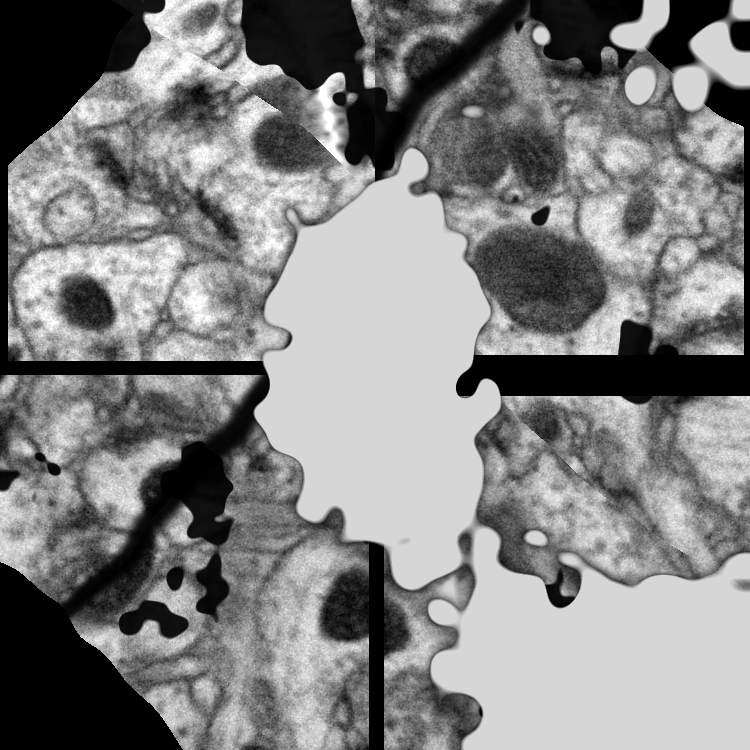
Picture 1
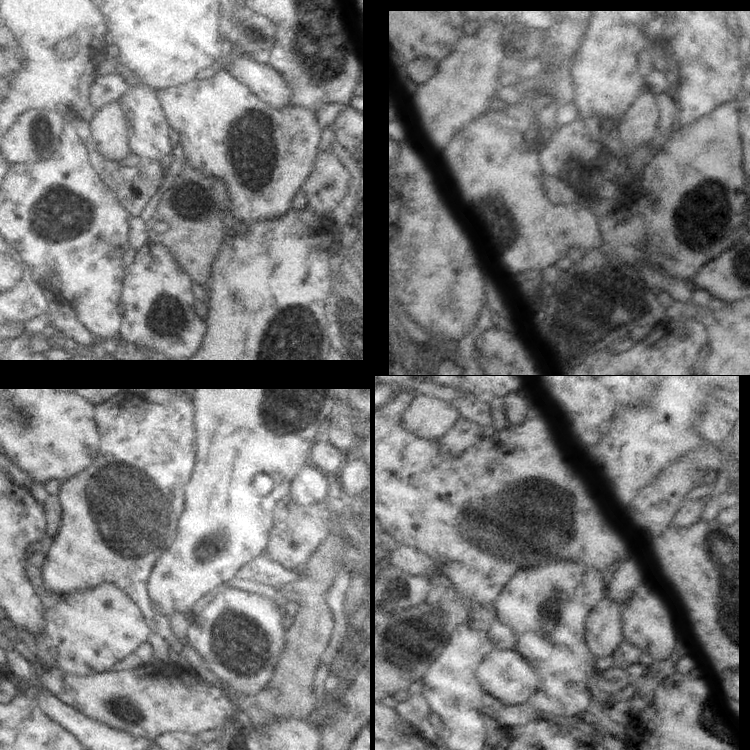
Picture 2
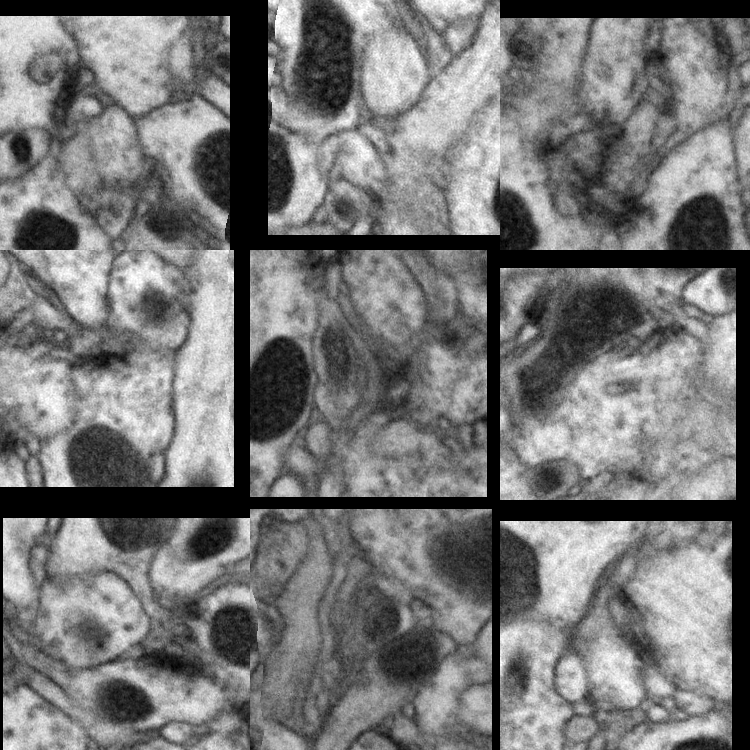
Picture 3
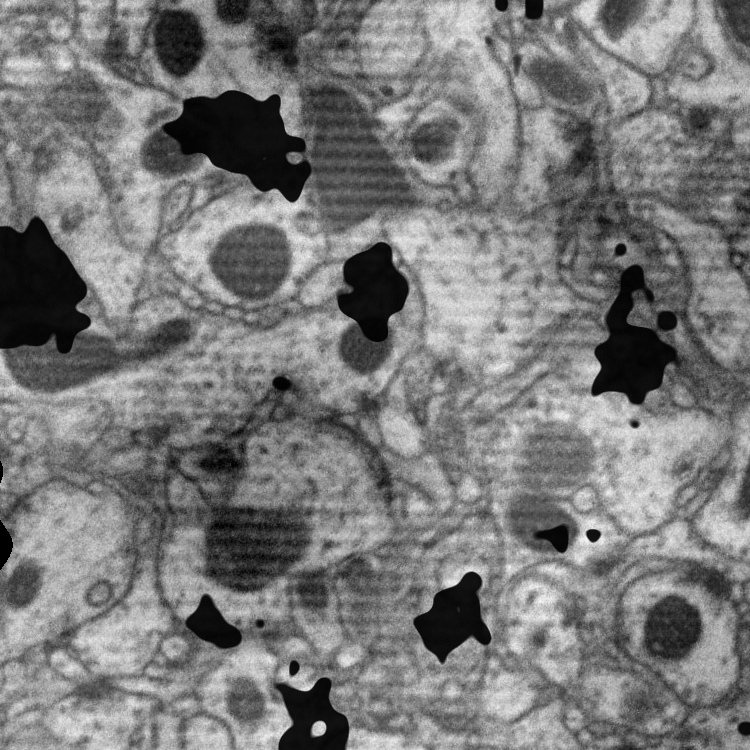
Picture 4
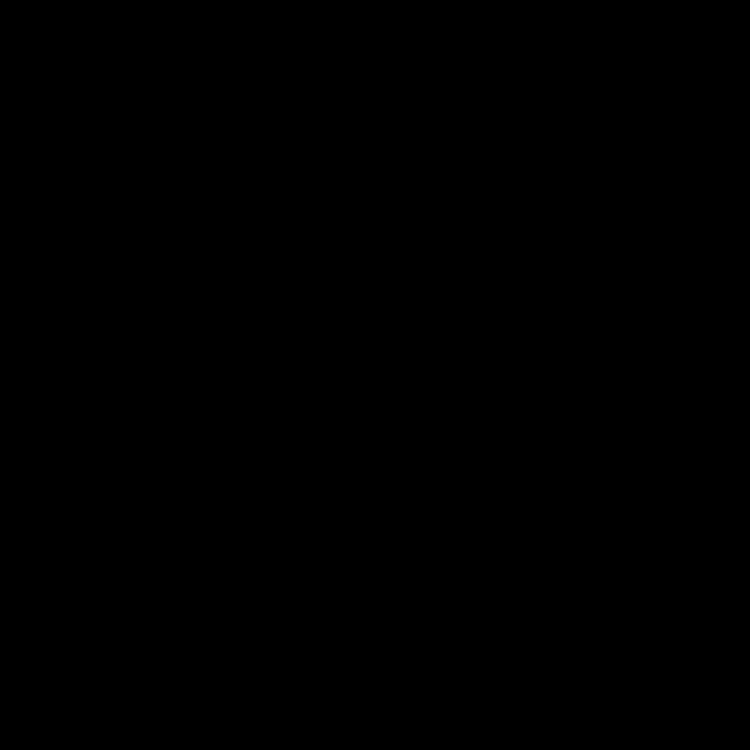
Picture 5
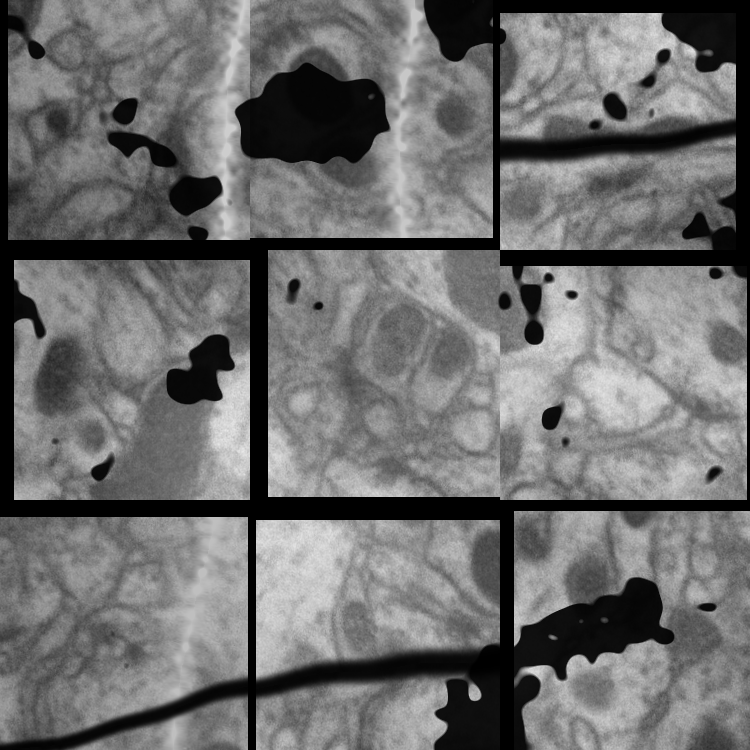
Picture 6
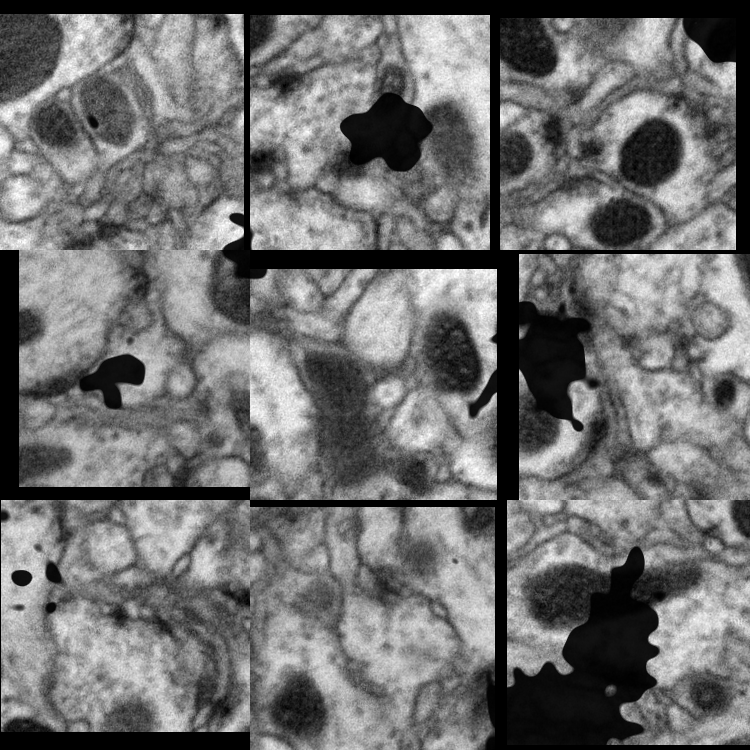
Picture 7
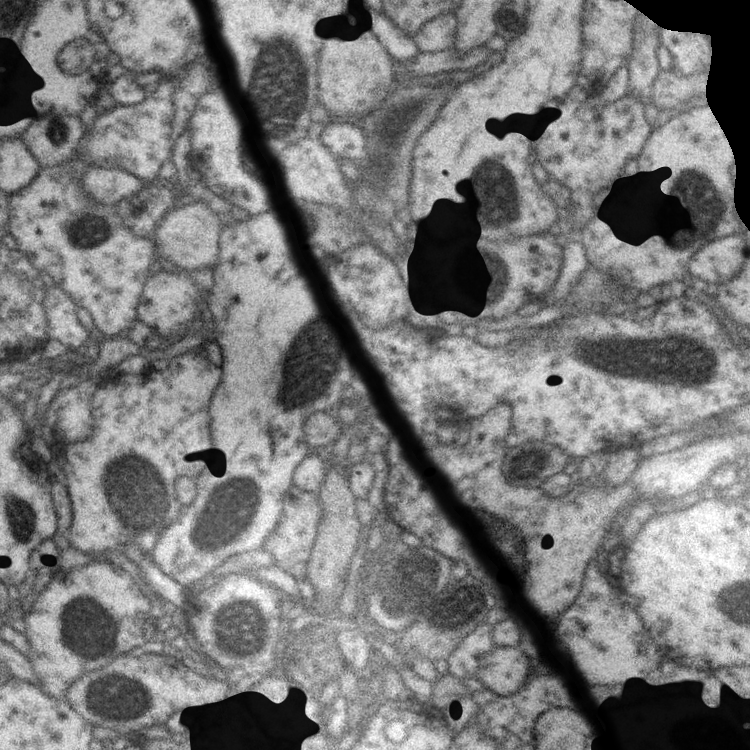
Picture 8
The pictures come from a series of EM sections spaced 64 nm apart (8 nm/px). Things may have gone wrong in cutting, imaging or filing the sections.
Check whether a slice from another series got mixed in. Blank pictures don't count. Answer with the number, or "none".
none

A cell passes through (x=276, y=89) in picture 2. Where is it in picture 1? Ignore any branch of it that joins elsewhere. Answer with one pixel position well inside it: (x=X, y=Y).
(x=114, y=542)

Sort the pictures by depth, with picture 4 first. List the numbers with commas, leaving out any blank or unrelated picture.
4, 6, 7, 8, 1, 3, 2

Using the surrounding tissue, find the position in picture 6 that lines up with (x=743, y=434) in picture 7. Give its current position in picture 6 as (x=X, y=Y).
(x=37, y=169)

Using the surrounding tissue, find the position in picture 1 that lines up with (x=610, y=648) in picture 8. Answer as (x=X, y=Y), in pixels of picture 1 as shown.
(x=710, y=291)

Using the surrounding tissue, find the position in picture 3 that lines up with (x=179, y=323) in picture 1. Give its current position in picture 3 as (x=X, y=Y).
(x=134, y=252)

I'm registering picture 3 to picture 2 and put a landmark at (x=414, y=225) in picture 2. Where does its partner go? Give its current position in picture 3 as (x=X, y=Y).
(x=392, y=227)

